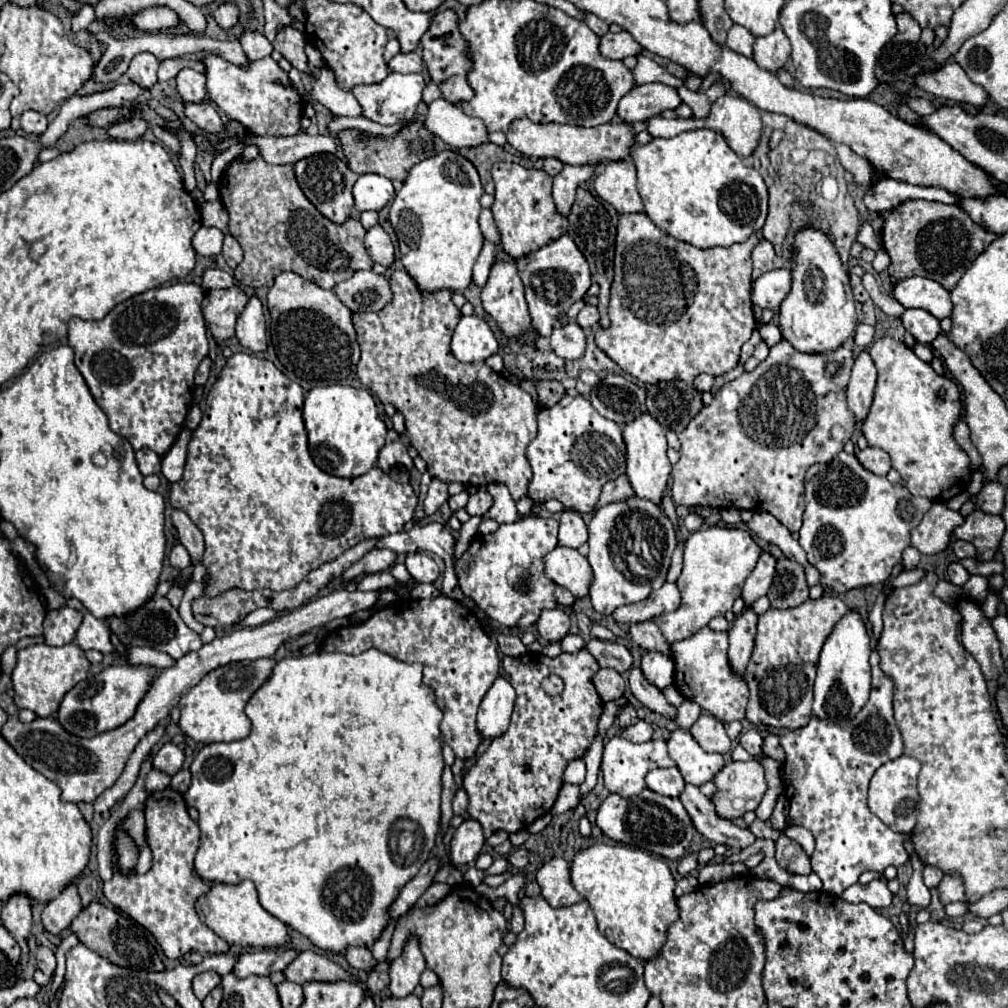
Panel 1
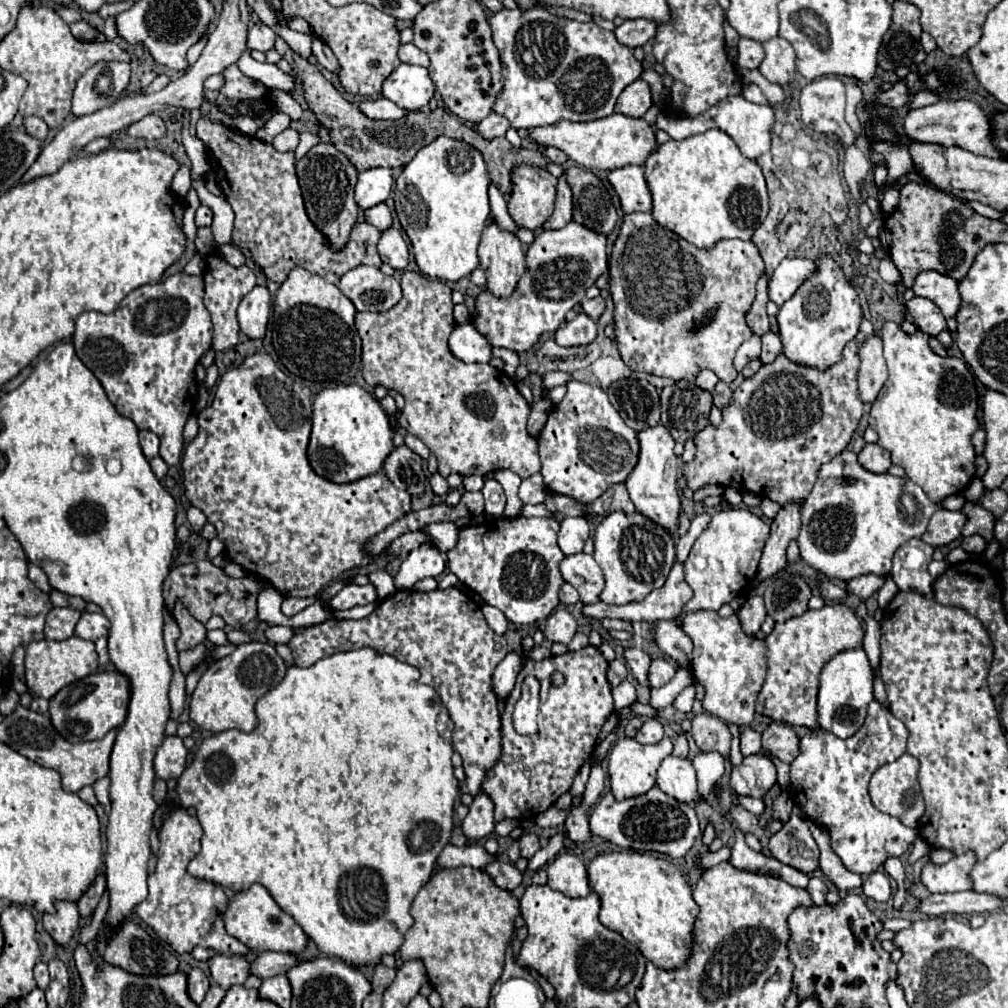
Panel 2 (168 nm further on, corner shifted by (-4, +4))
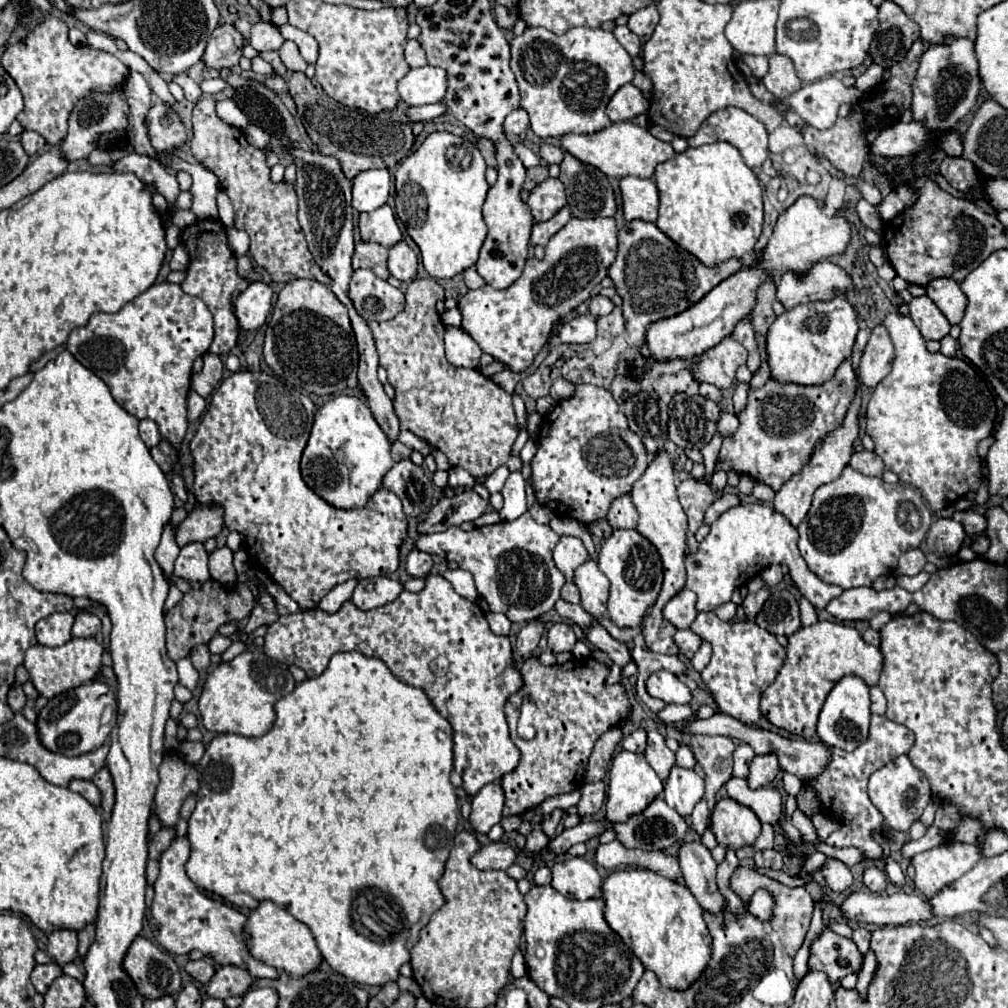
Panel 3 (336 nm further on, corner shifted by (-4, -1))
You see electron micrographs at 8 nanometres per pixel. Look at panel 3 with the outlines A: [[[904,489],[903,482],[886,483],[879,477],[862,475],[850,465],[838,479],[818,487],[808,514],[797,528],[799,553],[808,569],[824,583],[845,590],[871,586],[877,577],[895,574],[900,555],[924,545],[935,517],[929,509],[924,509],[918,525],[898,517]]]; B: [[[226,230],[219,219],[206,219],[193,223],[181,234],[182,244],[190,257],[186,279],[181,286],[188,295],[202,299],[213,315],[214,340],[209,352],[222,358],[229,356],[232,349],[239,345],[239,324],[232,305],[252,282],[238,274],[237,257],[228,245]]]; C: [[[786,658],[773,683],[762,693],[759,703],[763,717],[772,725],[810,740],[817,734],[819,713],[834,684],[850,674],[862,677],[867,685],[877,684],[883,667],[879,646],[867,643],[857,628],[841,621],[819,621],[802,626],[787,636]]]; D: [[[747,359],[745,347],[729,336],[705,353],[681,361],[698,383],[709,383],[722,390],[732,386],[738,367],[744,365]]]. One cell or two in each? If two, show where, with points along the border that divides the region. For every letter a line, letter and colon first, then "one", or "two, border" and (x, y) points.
A: one
B: one
C: one
D: one

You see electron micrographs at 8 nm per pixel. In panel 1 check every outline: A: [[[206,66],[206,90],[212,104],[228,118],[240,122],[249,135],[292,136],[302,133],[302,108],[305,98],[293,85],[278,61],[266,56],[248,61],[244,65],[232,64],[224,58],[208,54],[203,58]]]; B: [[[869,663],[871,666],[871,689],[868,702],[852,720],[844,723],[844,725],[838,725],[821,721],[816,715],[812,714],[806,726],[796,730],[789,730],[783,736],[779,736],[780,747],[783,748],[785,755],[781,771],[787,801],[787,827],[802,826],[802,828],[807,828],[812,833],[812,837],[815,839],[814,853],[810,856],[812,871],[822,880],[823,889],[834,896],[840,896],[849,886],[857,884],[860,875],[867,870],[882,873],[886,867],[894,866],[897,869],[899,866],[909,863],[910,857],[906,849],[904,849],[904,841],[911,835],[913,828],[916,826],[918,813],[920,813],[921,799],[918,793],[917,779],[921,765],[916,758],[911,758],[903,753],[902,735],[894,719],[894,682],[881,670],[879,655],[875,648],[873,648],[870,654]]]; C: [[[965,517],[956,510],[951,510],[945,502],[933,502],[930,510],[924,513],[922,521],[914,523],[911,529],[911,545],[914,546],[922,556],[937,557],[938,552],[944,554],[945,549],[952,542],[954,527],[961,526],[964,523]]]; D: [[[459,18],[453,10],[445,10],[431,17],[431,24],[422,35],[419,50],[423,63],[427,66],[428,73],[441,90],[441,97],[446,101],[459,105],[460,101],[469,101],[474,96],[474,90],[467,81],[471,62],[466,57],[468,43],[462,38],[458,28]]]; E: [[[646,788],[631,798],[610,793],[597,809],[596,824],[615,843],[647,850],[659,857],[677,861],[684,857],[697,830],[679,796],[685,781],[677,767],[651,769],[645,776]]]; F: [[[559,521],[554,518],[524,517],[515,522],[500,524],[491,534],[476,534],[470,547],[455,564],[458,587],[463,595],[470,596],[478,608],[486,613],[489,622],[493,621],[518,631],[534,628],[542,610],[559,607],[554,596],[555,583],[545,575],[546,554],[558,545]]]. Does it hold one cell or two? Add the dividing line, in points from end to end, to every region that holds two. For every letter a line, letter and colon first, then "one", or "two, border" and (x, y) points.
A: one
B: two, border (902, 752), (894, 759), (886, 761), (869, 779), (867, 805), (891, 829), (907, 836)
C: one
D: one
E: two, border (647, 787), (663, 795), (678, 797)
F: one

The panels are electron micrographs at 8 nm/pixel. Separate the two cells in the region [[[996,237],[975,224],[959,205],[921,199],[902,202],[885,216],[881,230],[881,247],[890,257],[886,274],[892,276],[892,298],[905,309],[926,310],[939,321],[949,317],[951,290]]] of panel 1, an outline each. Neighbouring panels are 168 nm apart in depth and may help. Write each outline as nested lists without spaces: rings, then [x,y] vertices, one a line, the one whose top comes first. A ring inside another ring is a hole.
[[[921,199],[902,202],[885,216],[881,230],[881,247],[890,257],[886,271],[887,276],[892,276],[889,282],[923,276],[951,291],[996,237],[975,224],[959,205]]]
[[[910,276],[891,284],[891,287],[894,288],[889,290],[892,298],[900,302],[905,309],[926,310],[939,321],[952,313],[951,291],[935,280],[923,276]]]

